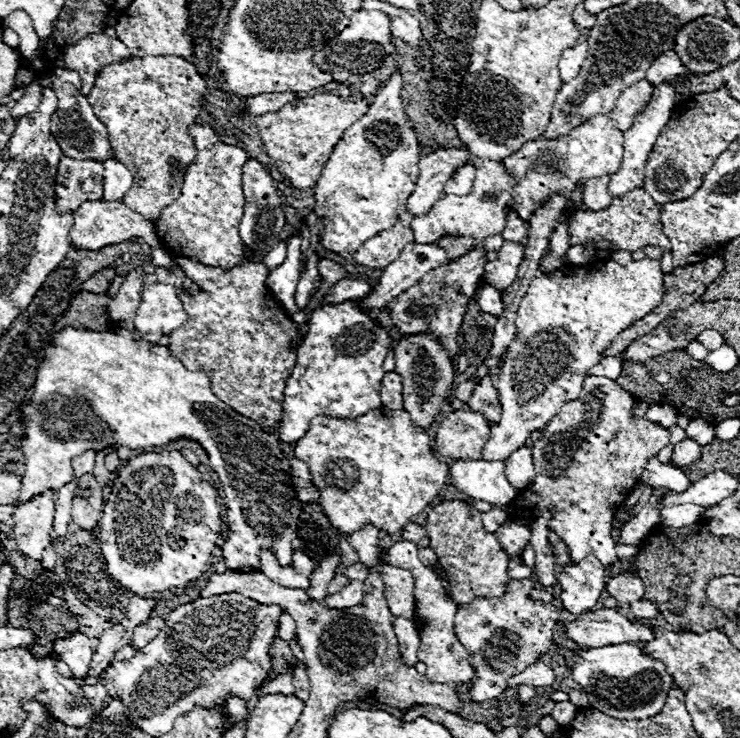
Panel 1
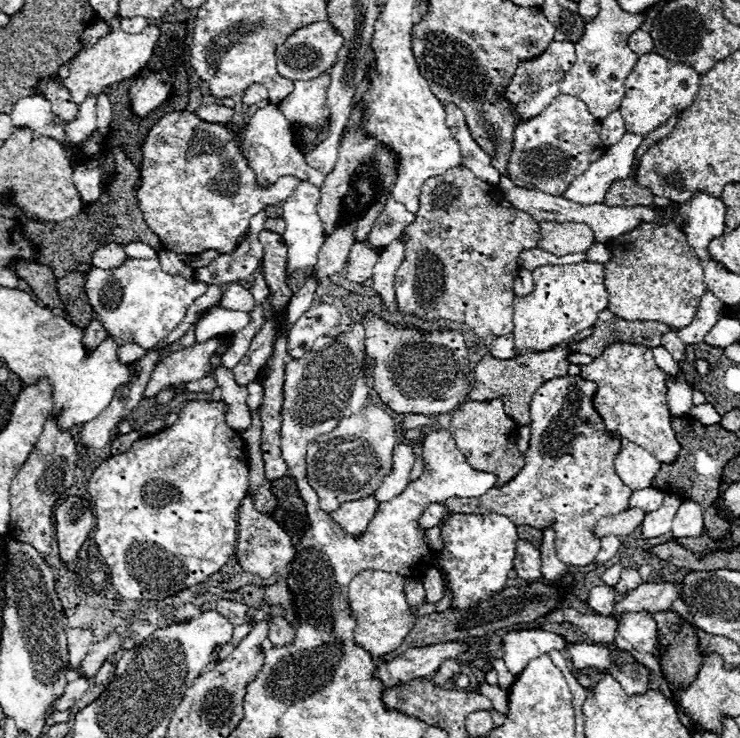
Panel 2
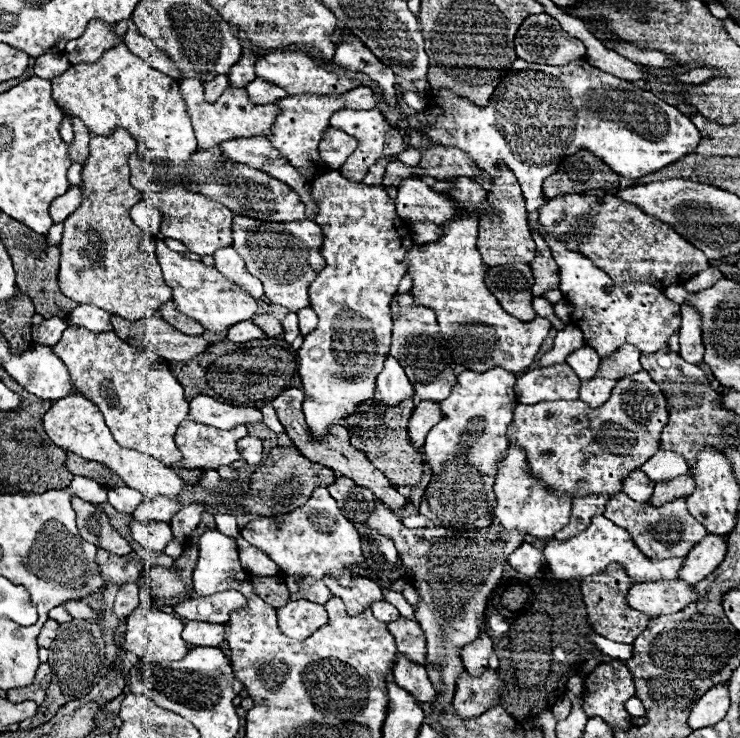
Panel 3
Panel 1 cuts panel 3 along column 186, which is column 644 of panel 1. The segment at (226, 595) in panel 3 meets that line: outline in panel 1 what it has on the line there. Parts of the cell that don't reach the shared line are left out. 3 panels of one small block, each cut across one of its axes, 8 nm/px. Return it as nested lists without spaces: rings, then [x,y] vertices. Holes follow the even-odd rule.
[[[638,600],[630,606],[630,612],[638,620],[652,620],[658,616],[658,606],[654,606],[654,602],[648,602],[648,600]]]

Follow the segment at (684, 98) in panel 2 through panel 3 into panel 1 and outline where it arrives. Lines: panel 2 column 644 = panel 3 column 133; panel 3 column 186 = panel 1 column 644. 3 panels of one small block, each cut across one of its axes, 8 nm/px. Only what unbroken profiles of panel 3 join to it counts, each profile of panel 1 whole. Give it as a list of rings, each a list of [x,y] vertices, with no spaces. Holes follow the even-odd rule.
[[[668,82],[656,84],[654,86],[654,96],[652,102],[646,106],[646,112],[642,116],[638,116],[634,120],[634,126],[624,134],[624,158],[620,164],[620,170],[616,174],[610,174],[610,184],[608,184],[608,192],[612,198],[624,196],[626,192],[640,188],[644,184],[644,166],[646,166],[646,156],[650,154],[658,134],[662,132],[662,128],[668,124],[670,116],[674,110],[674,88]]]

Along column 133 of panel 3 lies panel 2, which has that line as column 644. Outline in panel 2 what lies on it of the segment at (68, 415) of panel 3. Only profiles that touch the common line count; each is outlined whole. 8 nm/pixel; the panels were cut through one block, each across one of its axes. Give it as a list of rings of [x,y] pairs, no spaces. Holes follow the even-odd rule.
[[[618,432],[610,434],[620,440],[620,450],[614,458],[614,470],[618,472],[618,478],[622,478],[622,484],[632,490],[648,488],[662,462],[644,448],[638,448],[638,444],[630,444],[630,440],[626,440]]]

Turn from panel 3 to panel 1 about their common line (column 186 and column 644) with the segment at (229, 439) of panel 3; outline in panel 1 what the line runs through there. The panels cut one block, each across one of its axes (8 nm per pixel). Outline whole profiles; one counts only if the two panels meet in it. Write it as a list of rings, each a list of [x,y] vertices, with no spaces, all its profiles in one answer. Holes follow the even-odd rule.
[[[586,376],[584,386],[588,390],[584,390],[578,400],[572,400],[566,406],[562,406],[558,416],[554,416],[554,420],[550,420],[550,424],[544,428],[544,438],[538,440],[538,444],[534,444],[532,448],[532,460],[536,470],[534,484],[530,484],[526,490],[520,492],[512,508],[516,510],[516,514],[526,516],[528,520],[536,520],[544,508],[554,506],[556,516],[548,522],[548,528],[554,530],[566,542],[572,562],[578,564],[582,558],[586,558],[586,554],[594,554],[598,556],[602,566],[614,566],[618,562],[618,556],[616,544],[610,536],[610,528],[616,508],[626,500],[624,496],[630,494],[632,486],[644,472],[648,460],[670,444],[670,432],[644,418],[634,418],[632,412],[634,398],[614,380]]]

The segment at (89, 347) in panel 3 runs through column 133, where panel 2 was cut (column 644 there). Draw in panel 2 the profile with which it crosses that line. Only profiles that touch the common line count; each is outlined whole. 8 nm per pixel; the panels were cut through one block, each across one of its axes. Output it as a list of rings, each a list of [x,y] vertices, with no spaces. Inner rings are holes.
[[[628,342],[608,344],[598,358],[594,358],[590,364],[580,366],[580,376],[598,384],[592,404],[598,416],[602,416],[602,424],[606,424],[606,430],[620,432],[630,442],[658,456],[660,462],[674,462],[680,444],[670,426],[665,375],[656,366],[650,348]]]

